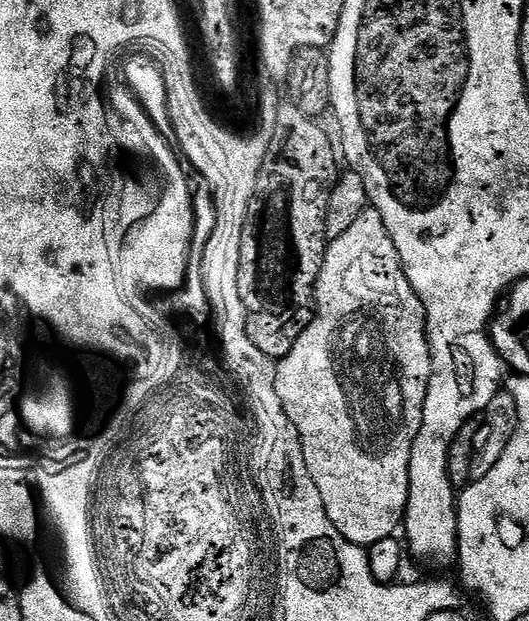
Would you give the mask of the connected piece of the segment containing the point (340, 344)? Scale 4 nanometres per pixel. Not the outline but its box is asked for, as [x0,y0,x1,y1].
[276,207,430,547]

